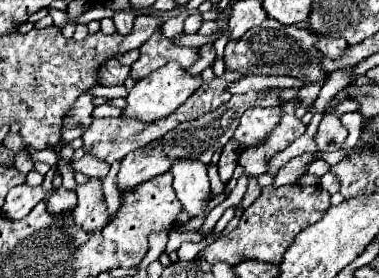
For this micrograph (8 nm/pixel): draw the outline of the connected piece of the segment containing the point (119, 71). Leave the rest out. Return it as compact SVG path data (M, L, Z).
M107 59L97 71L97 83L99 85L107 85L107 87L123 85L125 77L129 75L129 71L131 69L127 65L121 65L117 59Z

